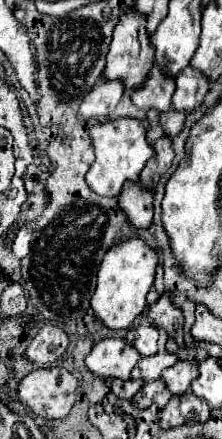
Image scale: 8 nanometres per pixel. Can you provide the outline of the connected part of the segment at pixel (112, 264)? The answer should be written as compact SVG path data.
M127 240L119 246L113 246L97 272L97 288L91 298L91 308L97 320L103 322L109 330L123 330L131 328L135 316L139 316L145 308L147 292L153 286L155 278L155 266L157 266L157 252L147 248L143 240Z

